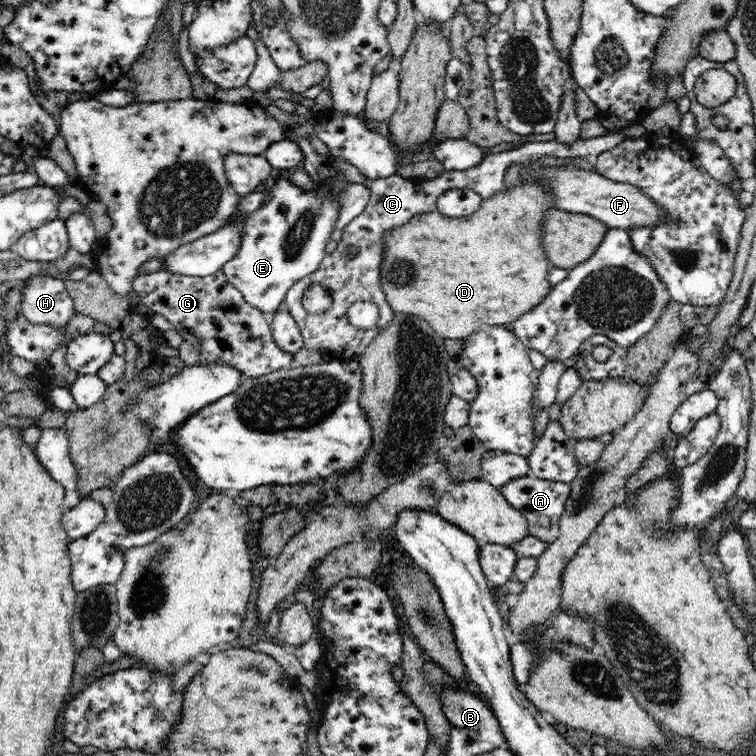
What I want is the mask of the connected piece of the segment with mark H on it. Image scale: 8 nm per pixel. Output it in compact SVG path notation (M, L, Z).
M35 275L24 281L22 288L22 302L20 302L21 314L32 324L47 324L52 329L58 329L66 333L70 318L76 313L74 310L74 301L68 295L64 277L54 279L50 276Z

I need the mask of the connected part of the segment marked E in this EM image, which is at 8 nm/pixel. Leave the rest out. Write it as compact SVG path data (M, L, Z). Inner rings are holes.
M279 179L269 190L267 202L248 215L240 248L222 270L228 282L244 295L250 306L255 306L268 317L276 314L288 290L319 268L327 256L326 244L331 241L340 217L340 190L346 190L348 186L350 181L334 179L325 187L303 190L290 179ZM325 193L328 193L328 198L321 198ZM282 206L287 209L282 210Z

